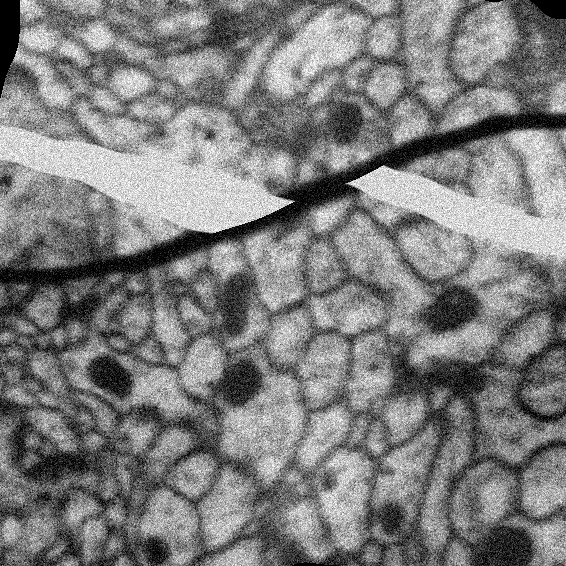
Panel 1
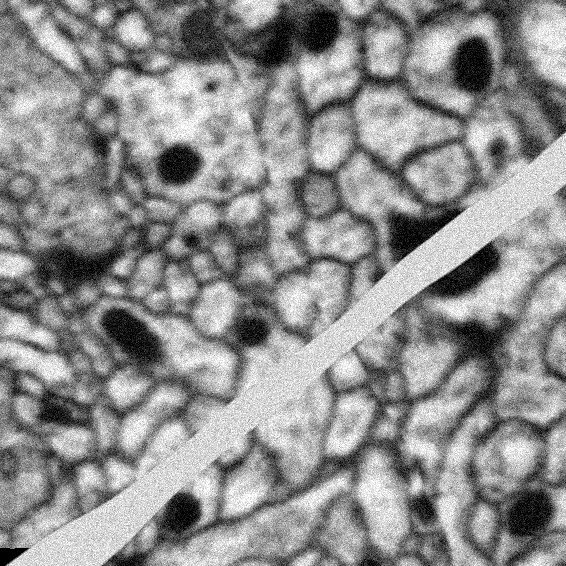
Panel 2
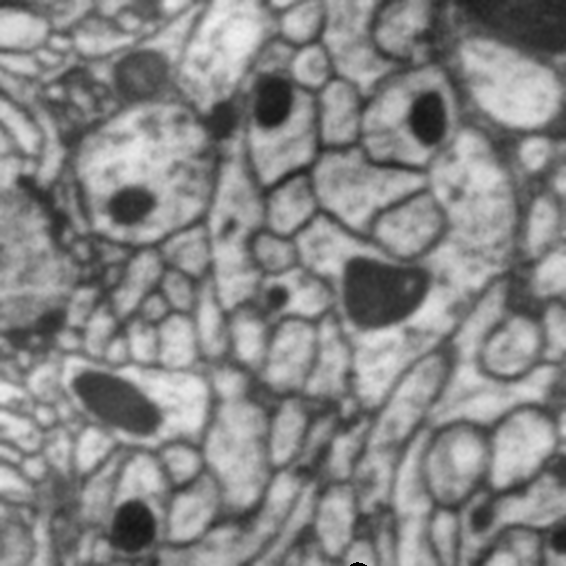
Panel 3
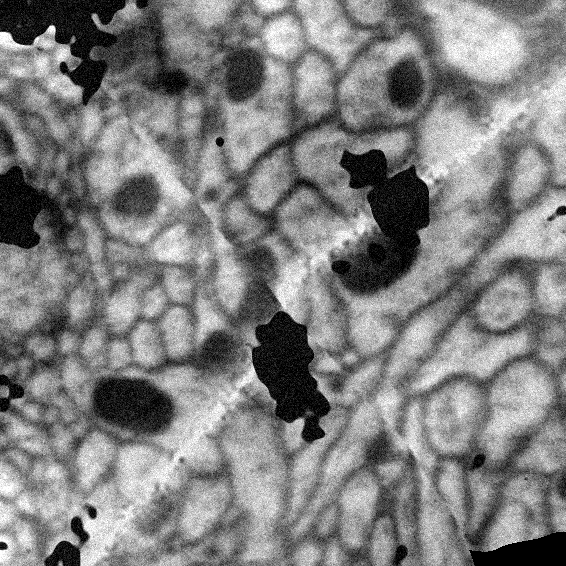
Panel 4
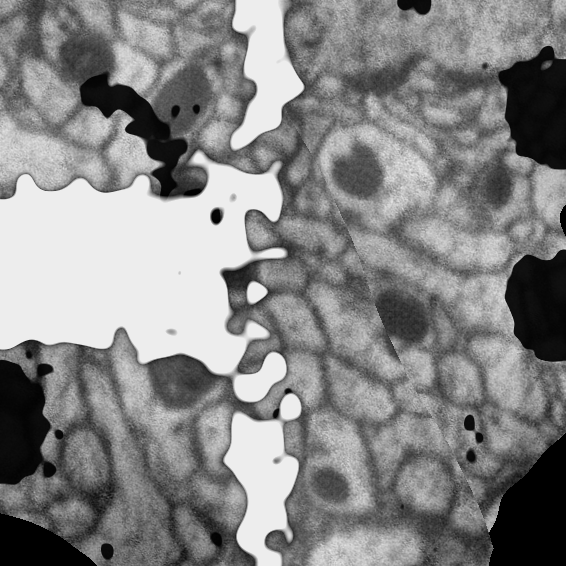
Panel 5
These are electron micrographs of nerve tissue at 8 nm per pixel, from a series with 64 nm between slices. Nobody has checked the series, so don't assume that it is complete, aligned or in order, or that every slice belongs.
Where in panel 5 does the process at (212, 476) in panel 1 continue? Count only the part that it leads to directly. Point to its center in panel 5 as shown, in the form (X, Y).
(92, 129)

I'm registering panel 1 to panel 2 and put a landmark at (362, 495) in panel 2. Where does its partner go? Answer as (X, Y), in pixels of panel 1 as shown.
(328, 511)

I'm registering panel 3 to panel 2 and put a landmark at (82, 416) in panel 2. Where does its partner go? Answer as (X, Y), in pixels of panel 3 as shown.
(59, 474)

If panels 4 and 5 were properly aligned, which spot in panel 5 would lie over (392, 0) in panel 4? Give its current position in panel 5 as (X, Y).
(413, 511)

